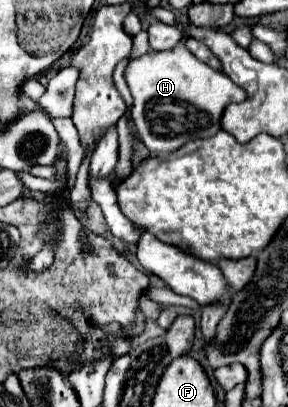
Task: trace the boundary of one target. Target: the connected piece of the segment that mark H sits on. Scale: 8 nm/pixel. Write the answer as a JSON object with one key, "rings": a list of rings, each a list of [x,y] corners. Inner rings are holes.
{"rings":[[[184,39],[168,51],[160,51],[160,53],[158,51],[148,51],[146,55],[132,59],[128,63],[126,71],[124,71],[124,79],[130,87],[132,97],[134,97],[132,119],[136,123],[138,137],[144,141],[146,149],[154,155],[172,153],[190,139],[208,139],[208,137],[212,137],[214,133],[220,131],[220,117],[222,117],[224,107],[228,103],[234,103],[234,101],[240,103],[240,101],[246,99],[246,91],[242,87],[238,87],[228,75],[208,67],[206,63],[200,63],[188,51],[188,47],[184,47]]]}

